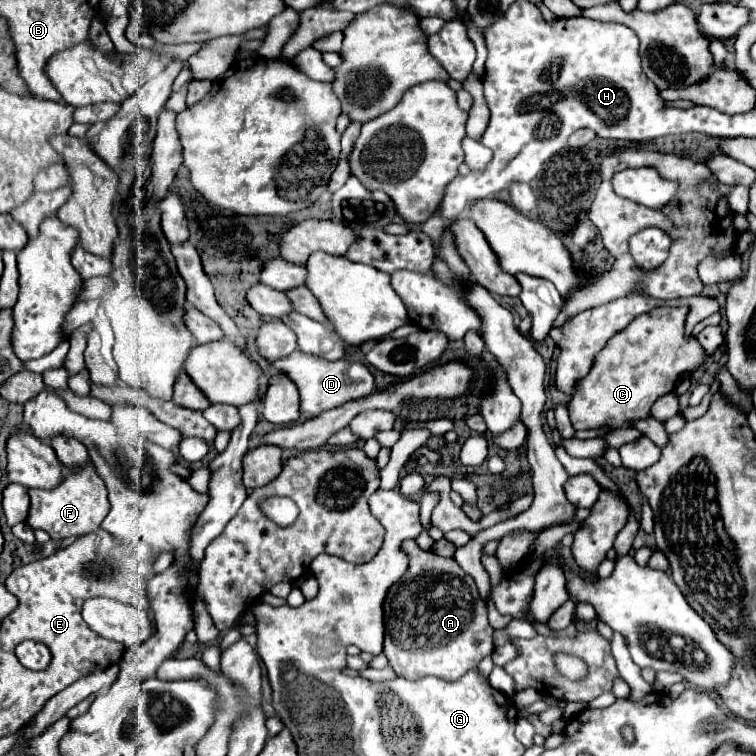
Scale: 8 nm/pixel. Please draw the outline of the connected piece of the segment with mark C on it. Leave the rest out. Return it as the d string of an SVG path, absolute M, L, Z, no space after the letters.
M657 307L635 317L627 329L617 333L605 349L595 357L591 373L577 383L577 389L567 405L575 429L597 429L601 425L629 427L631 421L645 419L651 405L675 389L683 371L697 371L707 353L699 341L685 339L687 307Z

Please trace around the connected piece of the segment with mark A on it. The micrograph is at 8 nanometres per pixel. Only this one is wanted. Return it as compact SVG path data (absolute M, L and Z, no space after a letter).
M403 541L401 549L409 555L411 559L411 565L409 565L409 571L407 571L407 579L415 579L419 575L425 575L425 573L433 573L433 575L447 575L451 579L451 599L441 599L439 605L429 605L429 611L417 611L415 613L415 625L413 625L413 617L409 617L407 625L389 625L389 619L387 619L387 625L385 625L385 643L383 643L383 653L387 655L389 659L389 665L405 679L421 679L425 675L435 675L435 677L441 677L441 679L447 679L447 681L457 681L459 677L463 677L469 669L477 669L477 665L481 663L481 659L485 659L487 655L493 653L493 629L487 621L487 607L485 607L485 601L483 597L479 595L477 591L477 585L473 581L471 575L467 575L455 559L447 559L447 557L441 557L433 551L423 551L415 541Z

